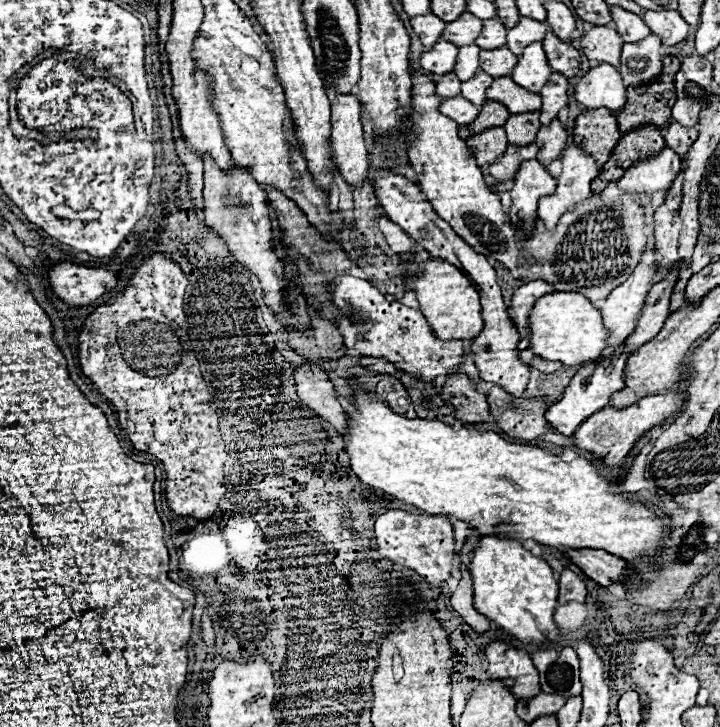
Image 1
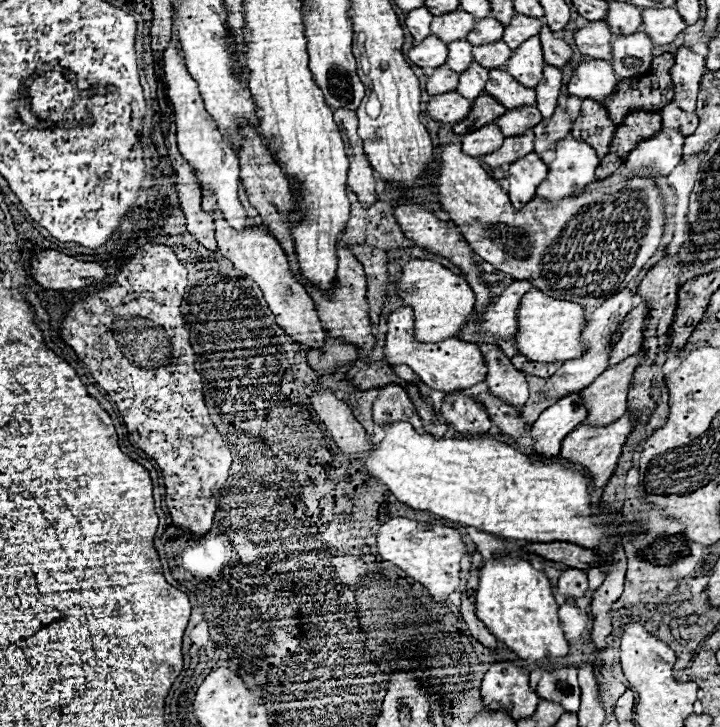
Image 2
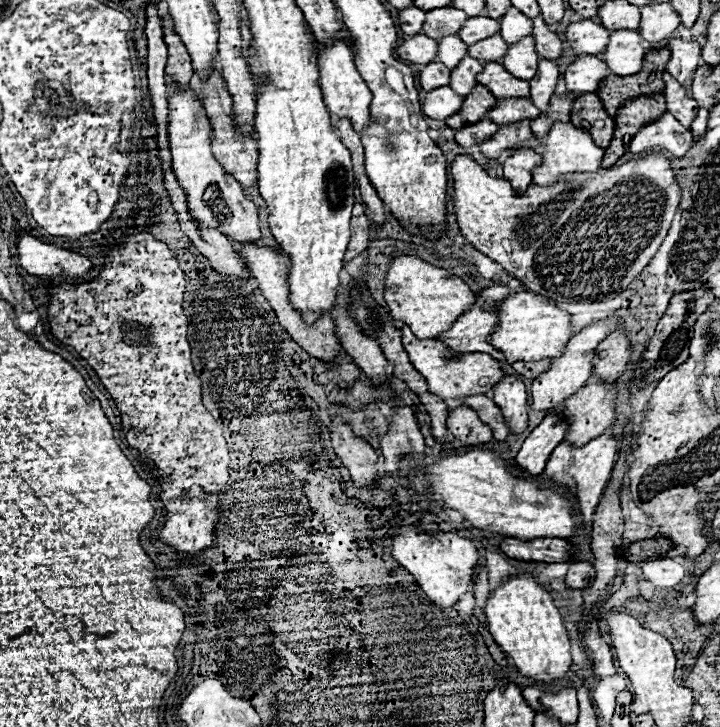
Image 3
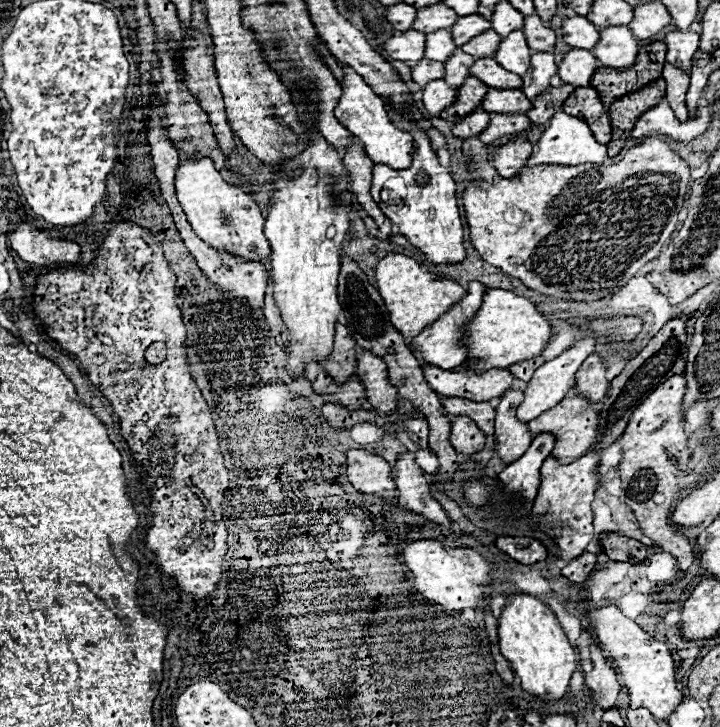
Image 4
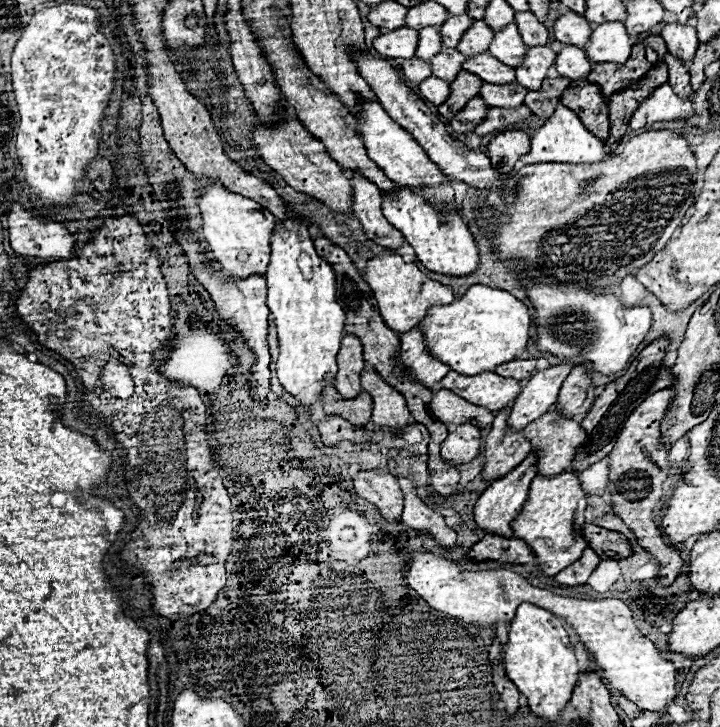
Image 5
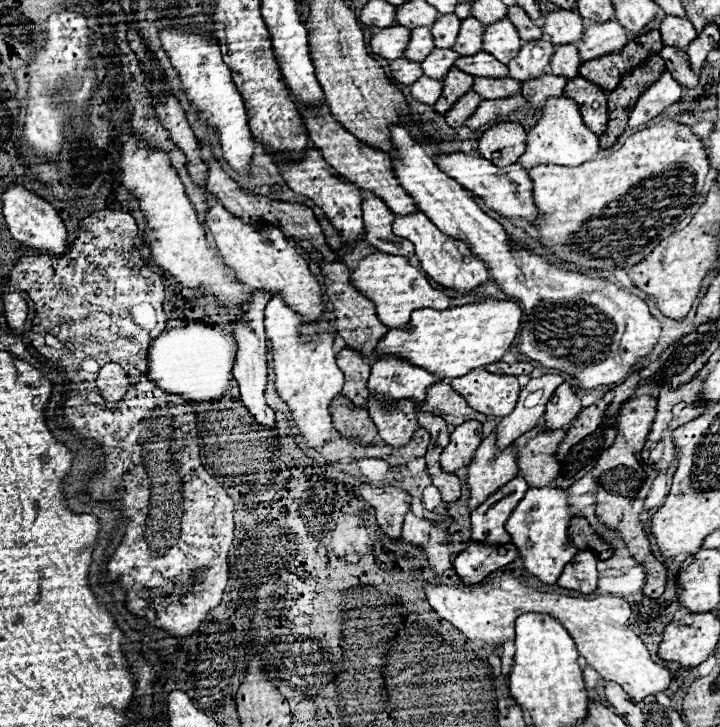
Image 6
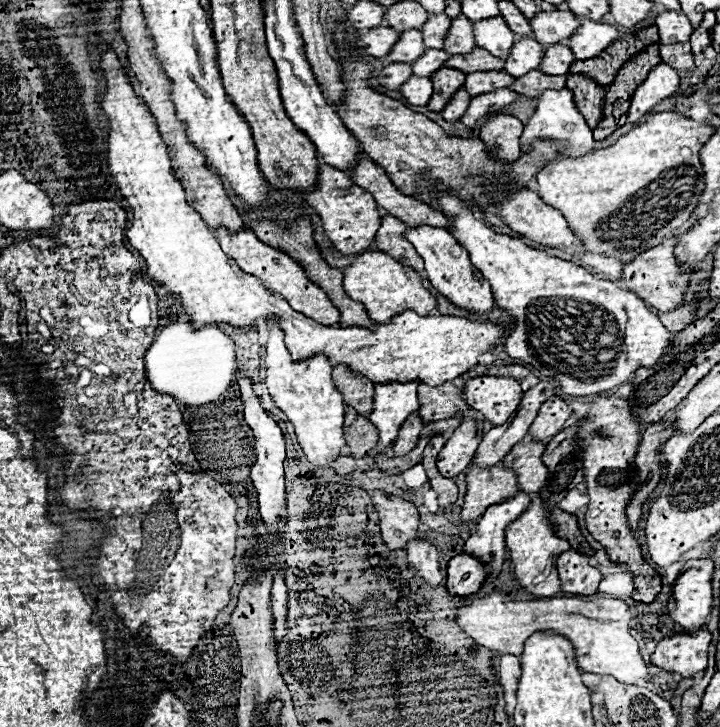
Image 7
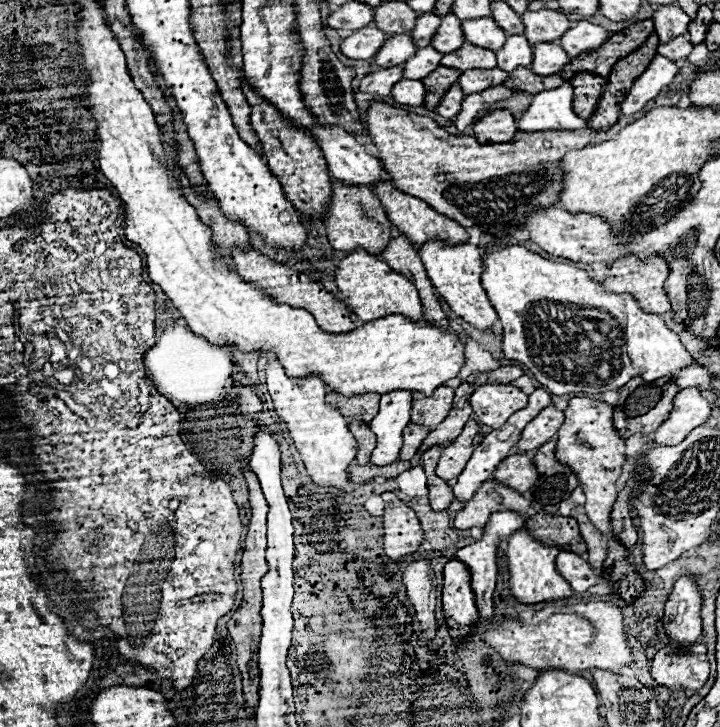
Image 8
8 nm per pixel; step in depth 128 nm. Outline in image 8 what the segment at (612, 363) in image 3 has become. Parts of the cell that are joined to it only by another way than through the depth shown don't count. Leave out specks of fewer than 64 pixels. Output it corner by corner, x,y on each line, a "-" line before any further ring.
550,404
548,408
544,408
544,412
540,412
532,422
526,424
526,428
520,434
520,440
516,442
516,452
538,450
548,440
554,440
562,422
564,422
564,412
556,410

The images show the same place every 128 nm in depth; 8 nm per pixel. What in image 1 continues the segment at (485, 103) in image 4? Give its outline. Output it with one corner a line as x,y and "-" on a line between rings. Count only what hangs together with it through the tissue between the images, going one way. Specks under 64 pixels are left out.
526,112
526,114
512,114
506,124
504,124
504,130
506,130
506,136
512,144
518,144
518,146
526,146
530,142
534,142
536,138
536,132
538,128
542,126
540,120
538,120
540,112

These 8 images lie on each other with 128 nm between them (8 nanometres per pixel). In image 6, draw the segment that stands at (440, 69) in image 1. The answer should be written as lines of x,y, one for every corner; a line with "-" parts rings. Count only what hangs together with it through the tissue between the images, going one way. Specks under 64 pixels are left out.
400,26
384,28
384,32
376,32
370,38
370,50
382,58
396,60
396,58
402,58
408,40
410,40
408,28
400,28

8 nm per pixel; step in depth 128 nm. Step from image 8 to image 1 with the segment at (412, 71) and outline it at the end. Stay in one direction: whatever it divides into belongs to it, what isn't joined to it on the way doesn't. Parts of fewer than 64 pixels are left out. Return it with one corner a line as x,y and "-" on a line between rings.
476,72
476,76
472,78
472,80
466,80
466,82
462,82
462,96
466,98
466,100
470,100
472,104
476,104
476,106
482,106
484,104
484,100
486,100
486,90
490,88
490,84
492,84
492,76
488,76
486,72

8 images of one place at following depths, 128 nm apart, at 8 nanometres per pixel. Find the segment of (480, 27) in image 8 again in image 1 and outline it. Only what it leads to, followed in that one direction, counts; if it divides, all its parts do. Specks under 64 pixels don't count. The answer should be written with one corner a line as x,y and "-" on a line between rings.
530,44
518,56
518,64
512,72
512,80
522,88
526,88
528,92
540,92
542,86
548,82
550,74
552,68
546,62
542,44

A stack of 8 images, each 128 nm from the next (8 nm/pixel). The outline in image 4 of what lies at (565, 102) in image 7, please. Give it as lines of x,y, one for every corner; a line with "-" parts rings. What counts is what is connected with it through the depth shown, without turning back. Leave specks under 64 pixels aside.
556,112
534,144
534,154
528,158
526,166
538,166
538,164
562,164
562,166
578,166
578,164
604,164
608,162
606,146
598,144
592,130
586,122
582,122
576,116
570,116
566,112

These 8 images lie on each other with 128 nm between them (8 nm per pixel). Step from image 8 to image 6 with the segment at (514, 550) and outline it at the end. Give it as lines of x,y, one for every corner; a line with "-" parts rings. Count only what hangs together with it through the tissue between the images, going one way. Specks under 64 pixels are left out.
530,488
506,522
506,532
512,536
524,562
524,570
536,576
542,584
554,584
562,568
578,552
568,540
568,524
574,514
570,512
566,490
560,488

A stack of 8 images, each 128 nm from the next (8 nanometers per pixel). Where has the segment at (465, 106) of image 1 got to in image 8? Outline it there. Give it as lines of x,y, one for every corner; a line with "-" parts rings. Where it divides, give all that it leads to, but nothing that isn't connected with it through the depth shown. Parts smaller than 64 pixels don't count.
402,78
392,88
392,98
398,104
406,104
406,106
422,106
424,94
426,94
426,88
424,88
424,84
420,80

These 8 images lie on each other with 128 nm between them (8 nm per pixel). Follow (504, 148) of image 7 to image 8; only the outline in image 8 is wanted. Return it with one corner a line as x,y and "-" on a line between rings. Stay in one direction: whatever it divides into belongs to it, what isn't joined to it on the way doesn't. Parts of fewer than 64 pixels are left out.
492,110
474,124
474,134
482,144
510,142
518,132
514,116
508,110

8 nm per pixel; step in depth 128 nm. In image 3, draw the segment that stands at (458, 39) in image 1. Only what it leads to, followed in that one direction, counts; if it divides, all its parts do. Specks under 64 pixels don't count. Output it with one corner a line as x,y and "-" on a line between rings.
436,8
436,12
426,12
428,20
424,20
424,32
430,38
444,38
450,34
456,34
462,24
466,22
466,14
460,12
458,8

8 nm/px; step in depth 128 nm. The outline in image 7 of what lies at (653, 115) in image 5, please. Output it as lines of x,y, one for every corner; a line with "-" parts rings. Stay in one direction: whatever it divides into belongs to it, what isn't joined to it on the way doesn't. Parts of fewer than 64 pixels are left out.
658,64
648,78
636,88
634,96
630,98
630,110
628,110
628,122
640,120
654,104
660,100
672,96
678,88
680,76
678,72
668,64

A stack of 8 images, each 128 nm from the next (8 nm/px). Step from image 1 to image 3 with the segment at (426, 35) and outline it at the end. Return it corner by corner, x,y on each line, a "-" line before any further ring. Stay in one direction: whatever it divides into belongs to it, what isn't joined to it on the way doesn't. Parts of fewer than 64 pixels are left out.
408,6
398,12
398,26
404,34
414,36
414,34
420,34
424,18
426,18
426,12
420,12
420,8
416,6

